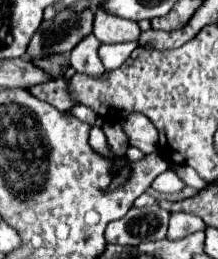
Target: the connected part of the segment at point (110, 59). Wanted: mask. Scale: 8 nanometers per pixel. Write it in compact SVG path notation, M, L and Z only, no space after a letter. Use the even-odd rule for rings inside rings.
M117 43L117 45L101 45L99 47L99 59L105 65L105 71L113 71L117 69L129 55L131 51L137 47L137 43Z

